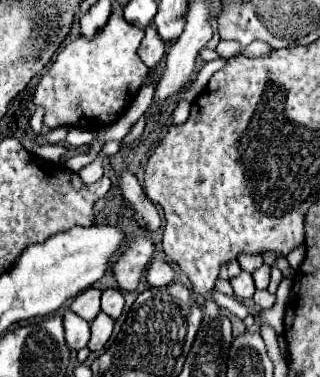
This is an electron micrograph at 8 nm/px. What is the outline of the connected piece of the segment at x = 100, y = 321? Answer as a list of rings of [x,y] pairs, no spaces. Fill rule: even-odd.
[[[102,311],[96,315],[96,319],[92,321],[92,337],[88,341],[88,349],[90,351],[100,351],[106,341],[110,339],[114,329],[114,319],[110,319],[108,315],[104,315]]]

